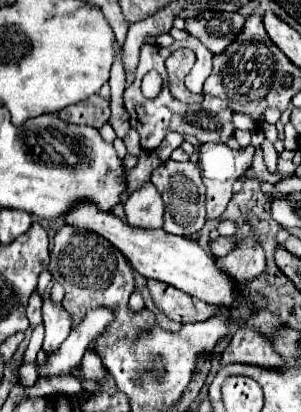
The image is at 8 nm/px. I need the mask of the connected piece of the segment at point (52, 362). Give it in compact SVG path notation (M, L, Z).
M98 307L86 313L86 317L72 329L68 339L50 353L48 363L44 367L38 367L38 373L42 377L52 375L66 375L74 365L82 361L84 351L90 347L90 343L106 331L106 327L112 323L114 311L110 307Z

